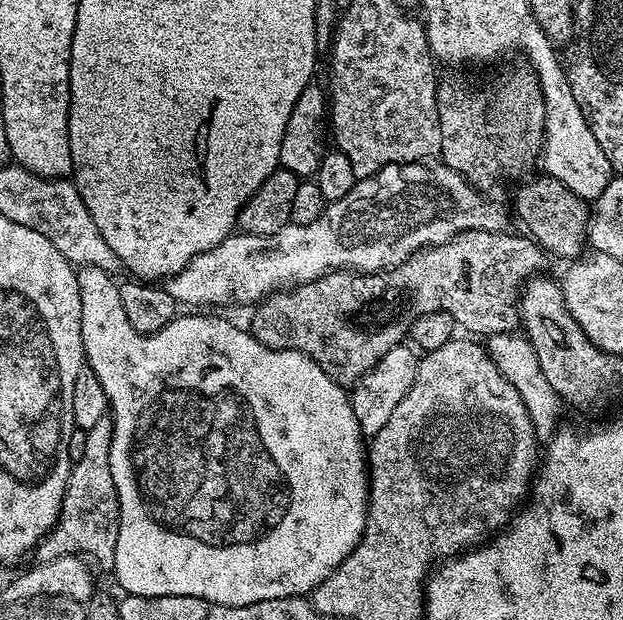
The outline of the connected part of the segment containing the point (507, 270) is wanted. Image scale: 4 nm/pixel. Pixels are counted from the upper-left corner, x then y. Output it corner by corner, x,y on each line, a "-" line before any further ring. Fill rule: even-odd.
465,231
447,243
434,248
425,247
402,262
403,272
411,270
406,283
394,279
400,274
399,268
387,267
385,271
330,271
307,283
275,291
253,308
254,316
248,322
248,330
264,345
278,351
299,351
312,357
312,361
316,361
316,365
320,365
328,377
343,385
357,383
361,375
368,373
368,369
372,369
372,365
376,365
384,353
388,353
388,349
399,346
407,338
411,325
424,314
450,311
457,326
474,337
513,332
520,323
520,288
527,279
543,270
548,255
534,239
517,239
510,234
501,231
-
449,251
450,271
445,261
438,256
446,255
-
449,283
450,299
445,299
442,294

